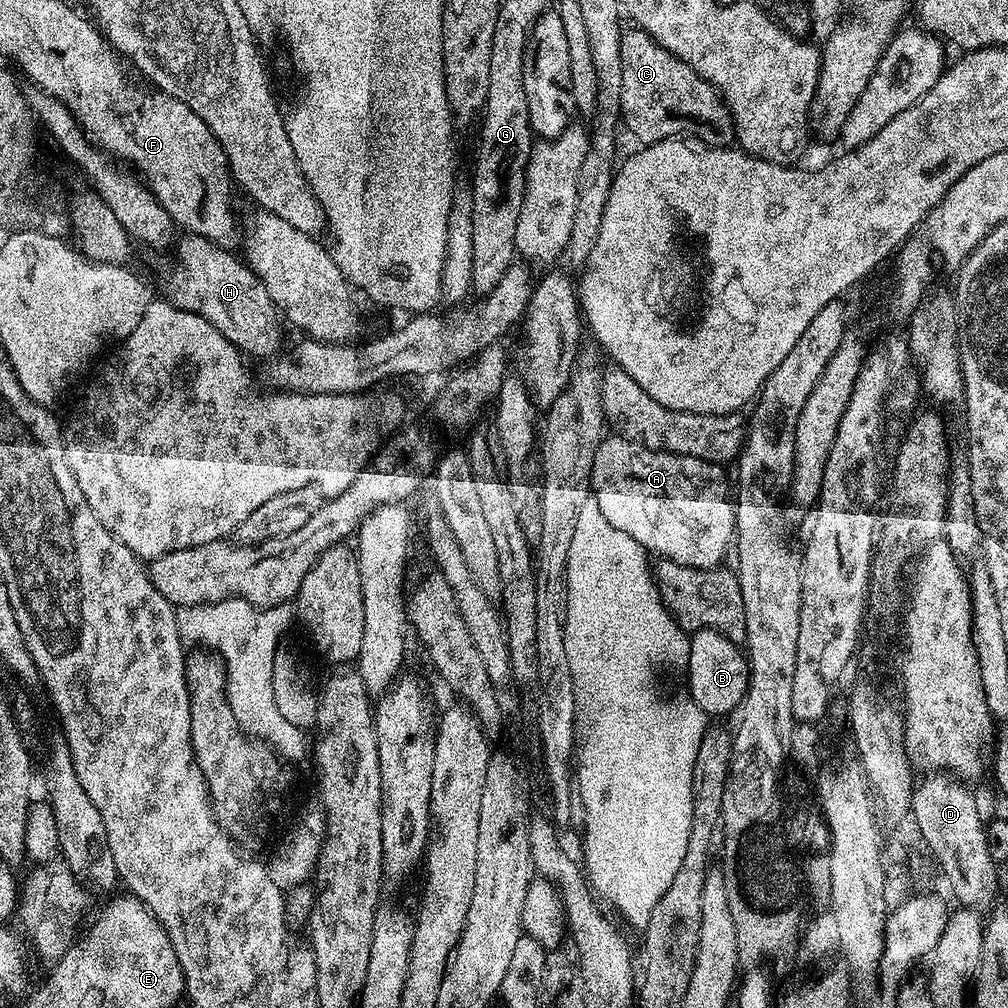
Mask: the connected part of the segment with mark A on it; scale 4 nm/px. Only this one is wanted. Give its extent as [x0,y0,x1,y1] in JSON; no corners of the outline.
[590,434,736,568]

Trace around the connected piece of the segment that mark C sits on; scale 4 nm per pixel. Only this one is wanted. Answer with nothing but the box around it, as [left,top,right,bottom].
[620,31,734,146]

